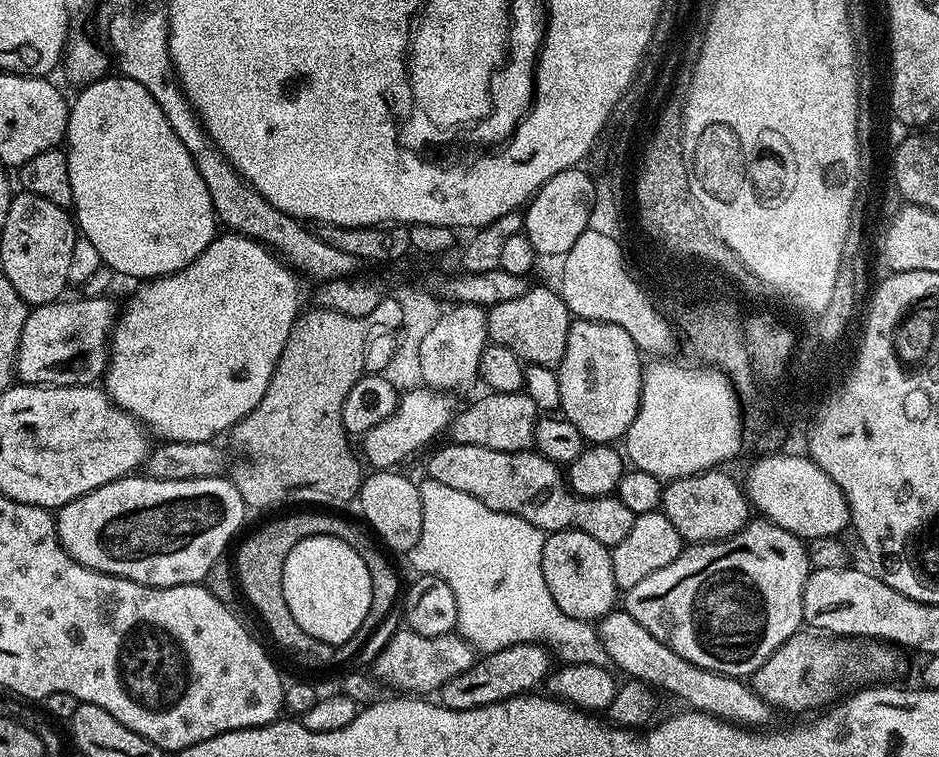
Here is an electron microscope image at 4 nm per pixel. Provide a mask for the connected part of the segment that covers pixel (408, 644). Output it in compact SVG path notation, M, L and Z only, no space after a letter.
M409 628L394 633L374 660L373 677L388 680L395 691L412 696L426 696L439 691L441 685L469 669L476 661L476 650L459 633L426 636Z

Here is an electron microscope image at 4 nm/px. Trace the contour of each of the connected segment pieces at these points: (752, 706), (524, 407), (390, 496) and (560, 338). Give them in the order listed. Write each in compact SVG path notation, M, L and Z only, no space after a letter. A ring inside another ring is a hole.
M613 610L598 621L598 635L609 661L617 664L629 677L643 680L657 689L665 688L672 696L685 700L687 707L700 712L709 712L737 726L764 726L774 713L774 708L762 699L751 683L735 676L724 676L721 672L711 672L696 664L686 662L674 650L670 650L650 630L646 630L630 613ZM657 684L657 685L656 685ZM660 687L660 688L659 688Z
M488 392L453 417L449 439L460 445L486 446L495 452L521 452L533 447L540 411L525 392Z
M396 470L373 471L373 476L366 477L358 484L358 500L360 496L360 512L365 520L363 523L374 533L375 539L389 553L408 554L418 542L418 534L422 534L422 498L417 481L407 480L398 473Z
M529 287L521 296L510 298L501 304L493 304L487 309L488 314L488 339L493 344L501 344L514 354L518 354L520 359L529 365L541 364L543 368L555 369L562 362L566 354L566 338L568 331L574 319L571 312L568 311L566 302L560 296L555 287L552 288L532 288Z

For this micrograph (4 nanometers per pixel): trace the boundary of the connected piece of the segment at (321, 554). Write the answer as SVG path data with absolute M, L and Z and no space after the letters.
M311 536L302 538L290 554L286 554L286 566L282 570L282 594L286 606L290 606L290 614L294 614L294 622L306 630L314 638L329 646L341 646L366 622L366 614L372 605L372 583L370 570L366 570L366 562L349 546L332 536Z

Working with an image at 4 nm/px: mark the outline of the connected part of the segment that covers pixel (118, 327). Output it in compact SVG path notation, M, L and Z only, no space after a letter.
M217 235L216 239L210 242L210 246L206 246L206 250L202 254L198 254L198 258L194 258L194 262L190 262L190 266L186 266L180 272L171 272L168 276L158 276L139 285L140 289L132 296L132 308L126 309L125 312L123 309L122 318L117 319L114 331L111 333L108 362L102 377L103 387L119 408L136 417L153 433L156 431L165 441L178 443L215 441L217 439L215 436L219 432L227 433L235 428L240 421L251 416L252 411L262 402L262 394L266 394L266 386L270 386L270 378L274 374L278 358L286 346L286 338L302 312L299 279L301 280L301 277L285 264L271 248L259 244L256 240L251 240L249 236Z

